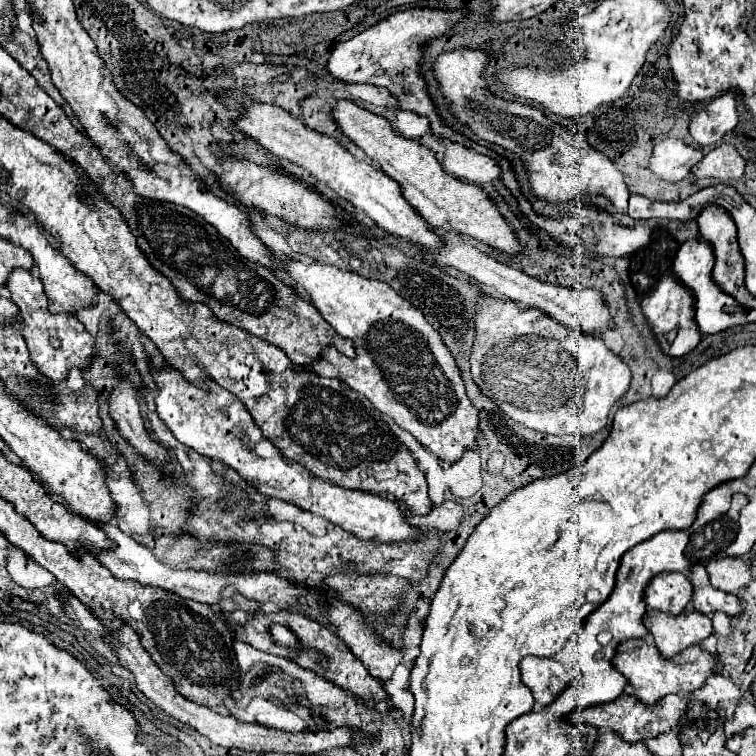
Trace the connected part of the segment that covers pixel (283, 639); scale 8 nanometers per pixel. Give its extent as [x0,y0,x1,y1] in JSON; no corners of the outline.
[270,624,298,648]

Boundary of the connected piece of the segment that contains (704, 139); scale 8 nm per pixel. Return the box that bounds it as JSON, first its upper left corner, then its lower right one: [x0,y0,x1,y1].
[690,92,738,146]

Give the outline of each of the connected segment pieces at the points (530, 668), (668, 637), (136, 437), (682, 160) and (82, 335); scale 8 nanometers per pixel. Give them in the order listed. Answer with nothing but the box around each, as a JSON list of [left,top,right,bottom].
[[520,656,578,706],[642,608,714,658],[110,382,168,464],[650,138,704,182],[6,270,94,380]]

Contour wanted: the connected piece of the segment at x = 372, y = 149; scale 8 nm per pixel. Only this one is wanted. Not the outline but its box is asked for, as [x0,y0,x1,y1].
[332,98,524,252]

